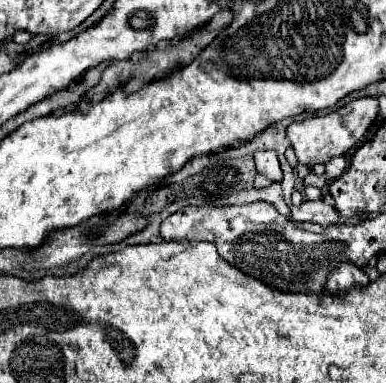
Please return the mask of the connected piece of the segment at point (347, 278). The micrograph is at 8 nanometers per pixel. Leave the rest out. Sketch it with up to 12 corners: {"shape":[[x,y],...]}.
{"shape":[[342,261],[326,277],[332,293],[366,285],[360,267]]}

